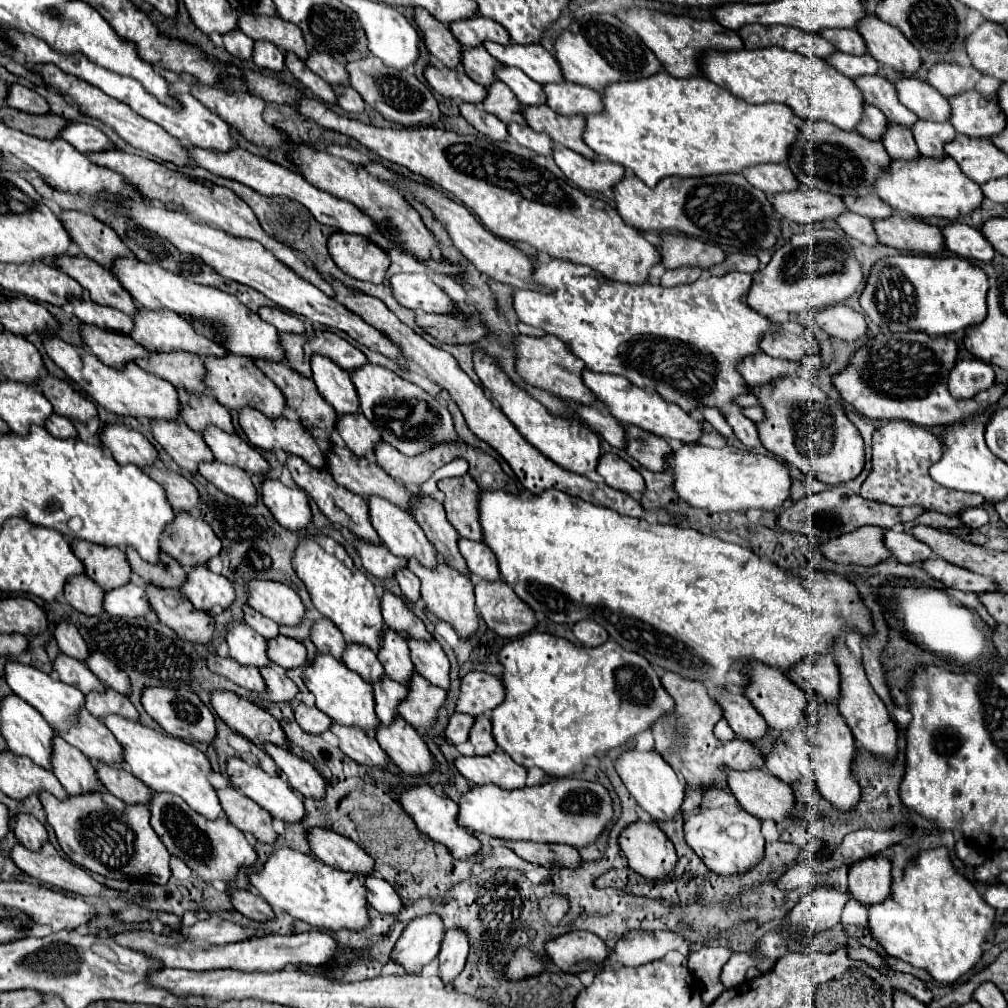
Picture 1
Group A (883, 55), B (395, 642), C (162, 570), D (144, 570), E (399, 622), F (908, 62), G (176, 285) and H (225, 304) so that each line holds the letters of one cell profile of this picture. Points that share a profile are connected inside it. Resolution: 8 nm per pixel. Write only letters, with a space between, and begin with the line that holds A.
A F
B
C D
E
G H

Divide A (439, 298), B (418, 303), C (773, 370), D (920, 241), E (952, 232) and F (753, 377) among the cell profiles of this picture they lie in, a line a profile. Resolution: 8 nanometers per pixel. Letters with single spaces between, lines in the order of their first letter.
A B
C F
D
E

